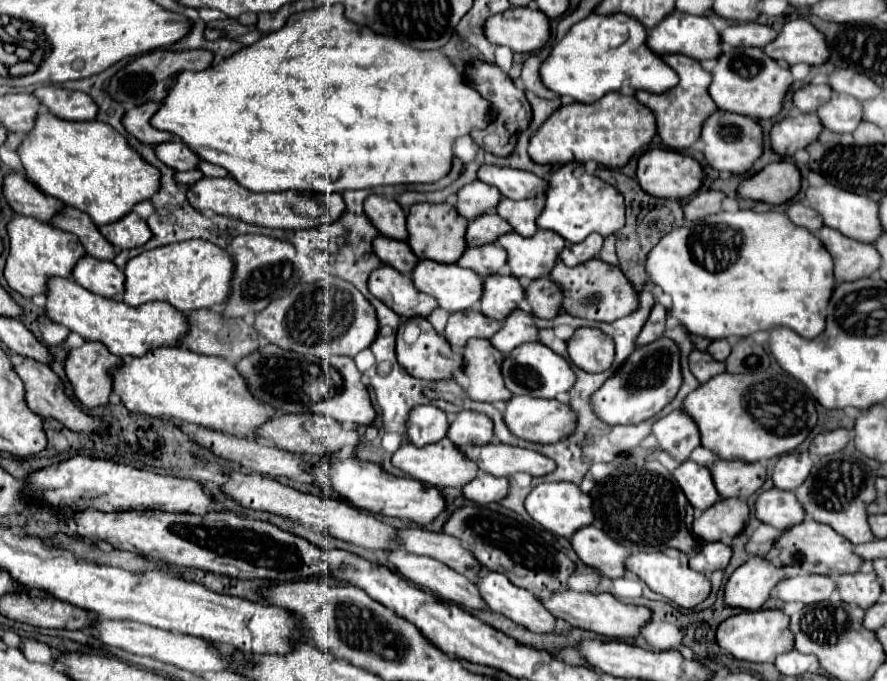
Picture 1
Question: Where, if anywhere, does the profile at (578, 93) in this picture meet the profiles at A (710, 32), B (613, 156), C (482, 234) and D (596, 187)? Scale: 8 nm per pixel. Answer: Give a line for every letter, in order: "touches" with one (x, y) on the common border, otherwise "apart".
A: touches (649, 47)
B: touches (598, 99)
C: apart
D: apart

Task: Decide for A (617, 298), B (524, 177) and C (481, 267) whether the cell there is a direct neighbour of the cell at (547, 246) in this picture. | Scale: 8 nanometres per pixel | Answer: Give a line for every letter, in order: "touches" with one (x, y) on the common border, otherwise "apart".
A: touches (553, 267)
B: apart
C: touches (503, 249)

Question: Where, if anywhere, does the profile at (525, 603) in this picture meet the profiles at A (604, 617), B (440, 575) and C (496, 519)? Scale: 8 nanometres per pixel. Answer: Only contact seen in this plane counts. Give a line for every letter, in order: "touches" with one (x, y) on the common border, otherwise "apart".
A: touches (547, 608)
B: touches (480, 596)
C: touches (509, 580)

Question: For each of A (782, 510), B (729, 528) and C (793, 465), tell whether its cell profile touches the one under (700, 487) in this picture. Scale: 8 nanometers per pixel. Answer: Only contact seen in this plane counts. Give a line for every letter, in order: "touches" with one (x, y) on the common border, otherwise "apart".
A: apart
B: touches (709, 506)
C: apart

